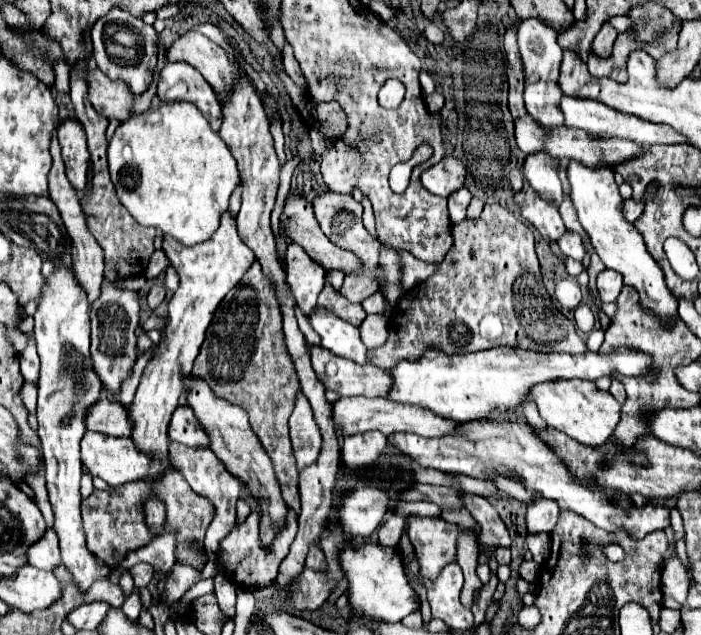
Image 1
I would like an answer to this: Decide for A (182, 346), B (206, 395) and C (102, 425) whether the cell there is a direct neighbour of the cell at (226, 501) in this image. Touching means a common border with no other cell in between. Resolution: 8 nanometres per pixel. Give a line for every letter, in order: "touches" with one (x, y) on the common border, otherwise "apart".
A: touches (168, 450)
B: touches (225, 466)
C: apart

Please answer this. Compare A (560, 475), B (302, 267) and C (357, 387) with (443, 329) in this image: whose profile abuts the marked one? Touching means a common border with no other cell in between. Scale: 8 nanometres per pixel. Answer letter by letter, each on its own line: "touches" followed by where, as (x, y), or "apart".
A: apart
B: apart
C: touches (379, 366)

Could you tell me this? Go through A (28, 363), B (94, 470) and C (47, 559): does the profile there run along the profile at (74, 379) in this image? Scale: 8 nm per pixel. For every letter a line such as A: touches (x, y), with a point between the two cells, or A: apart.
A: touches (38, 357)
B: touches (80, 449)
C: touches (58, 544)

